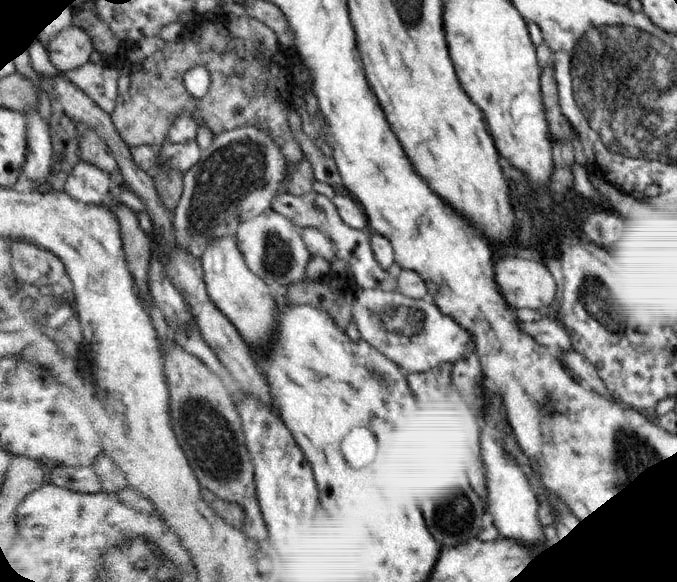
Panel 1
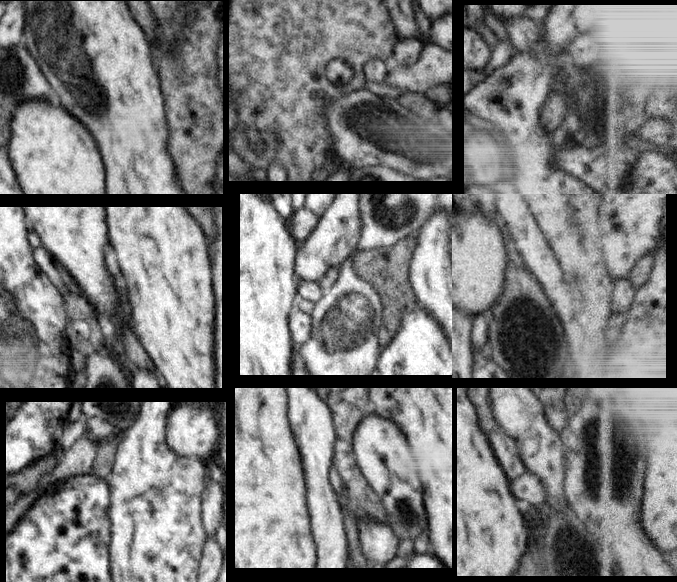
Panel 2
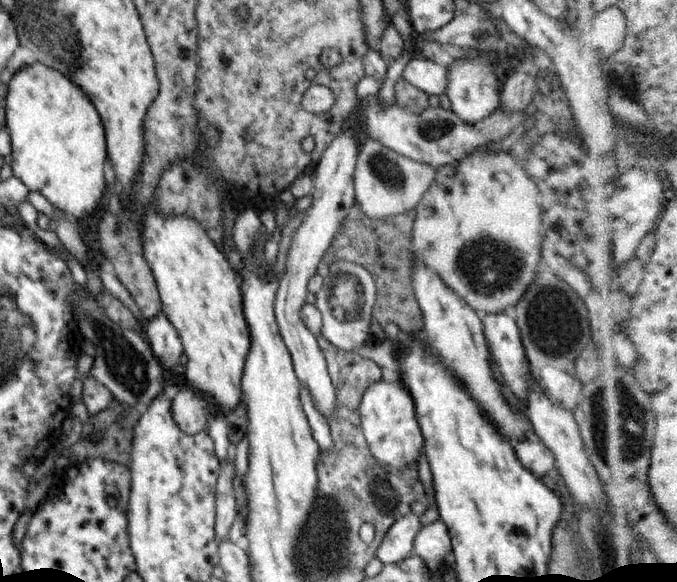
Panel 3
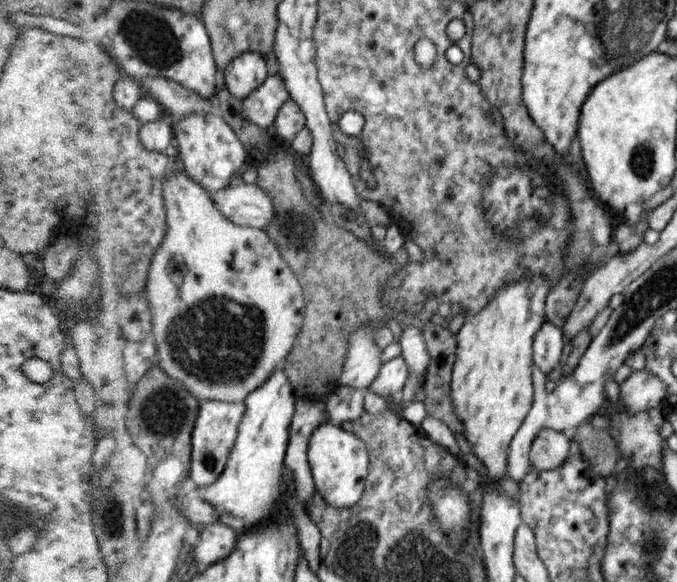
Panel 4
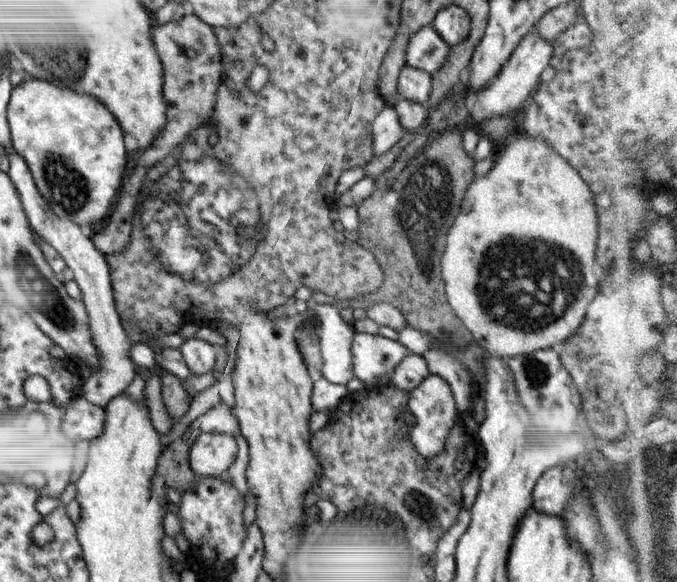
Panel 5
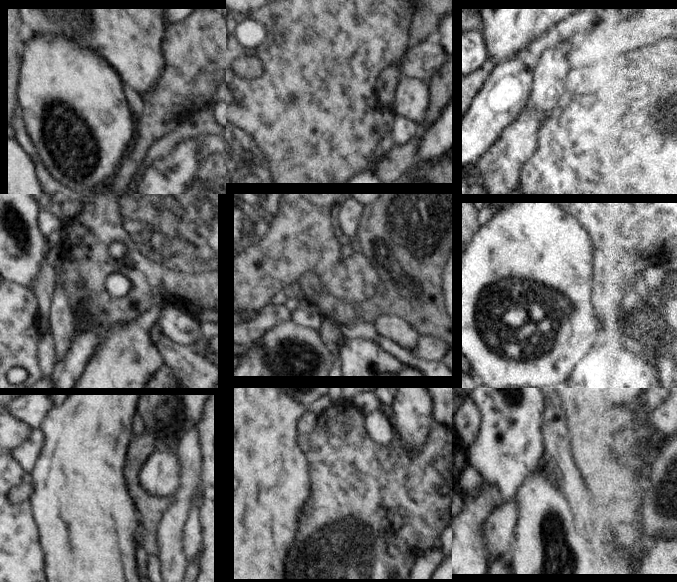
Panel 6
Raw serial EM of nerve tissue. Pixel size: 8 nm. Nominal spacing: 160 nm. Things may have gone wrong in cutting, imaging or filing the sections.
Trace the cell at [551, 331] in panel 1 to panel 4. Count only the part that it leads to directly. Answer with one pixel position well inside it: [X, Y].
[526, 564]

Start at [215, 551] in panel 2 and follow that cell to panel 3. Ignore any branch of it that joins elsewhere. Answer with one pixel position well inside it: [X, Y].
[237, 569]

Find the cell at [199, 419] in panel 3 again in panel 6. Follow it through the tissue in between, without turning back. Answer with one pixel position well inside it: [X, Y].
[161, 473]

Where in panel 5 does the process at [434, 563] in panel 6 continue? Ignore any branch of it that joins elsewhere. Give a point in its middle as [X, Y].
[444, 559]

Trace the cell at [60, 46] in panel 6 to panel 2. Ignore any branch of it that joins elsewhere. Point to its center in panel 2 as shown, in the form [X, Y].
[57, 165]

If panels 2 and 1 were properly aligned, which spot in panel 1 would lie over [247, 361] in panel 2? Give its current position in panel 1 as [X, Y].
[472, 287]

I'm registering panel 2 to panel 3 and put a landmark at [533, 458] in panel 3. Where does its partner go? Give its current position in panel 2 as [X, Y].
[523, 494]

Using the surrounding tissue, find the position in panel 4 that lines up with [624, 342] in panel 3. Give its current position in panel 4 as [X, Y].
[104, 433]

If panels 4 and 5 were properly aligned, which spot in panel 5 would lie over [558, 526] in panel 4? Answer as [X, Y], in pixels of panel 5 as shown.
[213, 521]

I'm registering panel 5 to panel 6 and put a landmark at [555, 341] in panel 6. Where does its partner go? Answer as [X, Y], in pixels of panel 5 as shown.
[570, 304]

